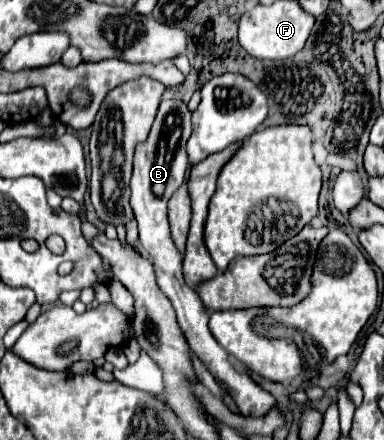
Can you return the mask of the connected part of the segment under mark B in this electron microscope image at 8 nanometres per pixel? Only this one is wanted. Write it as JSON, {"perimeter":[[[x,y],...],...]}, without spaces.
{"perimeter":[[[162,100],[148,140],[136,148],[134,174],[132,174],[132,182],[130,182],[130,190],[132,190],[130,204],[132,204],[136,220],[138,220],[142,250],[154,264],[156,282],[160,284],[160,290],[168,296],[168,300],[172,302],[178,324],[180,324],[182,332],[186,334],[190,348],[208,366],[212,376],[218,378],[228,388],[228,392],[232,394],[232,398],[236,400],[236,404],[244,416],[264,416],[274,408],[274,396],[270,392],[262,390],[256,382],[252,382],[252,378],[248,374],[234,370],[234,366],[228,362],[226,350],[216,342],[216,338],[208,330],[208,310],[200,302],[198,294],[192,288],[188,288],[188,284],[184,282],[184,274],[180,268],[182,256],[170,238],[166,204],[168,204],[170,196],[178,190],[178,186],[184,182],[184,176],[188,170],[186,142],[190,136],[190,114],[192,112],[188,110],[188,106],[184,102]]]}

